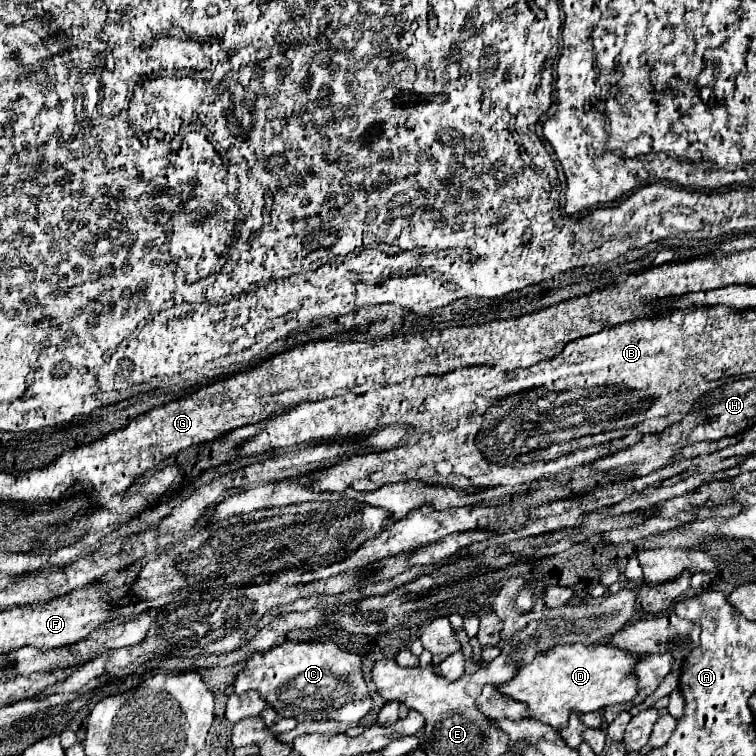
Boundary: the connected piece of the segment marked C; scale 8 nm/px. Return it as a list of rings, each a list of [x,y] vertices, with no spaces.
[[[285,642],[267,652],[257,652],[251,656],[247,666],[237,674],[235,692],[243,694],[247,690],[257,690],[261,696],[285,718],[305,720],[327,720],[335,718],[339,722],[359,722],[365,718],[373,706],[373,698],[363,678],[363,658],[355,652],[339,648],[335,642]]]

